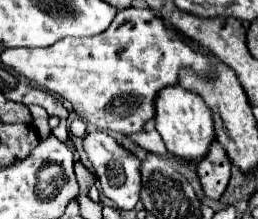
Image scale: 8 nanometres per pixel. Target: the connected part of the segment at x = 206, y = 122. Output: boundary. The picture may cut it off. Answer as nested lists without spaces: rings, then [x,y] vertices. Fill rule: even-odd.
[[[179,84],[165,86],[161,94],[157,94],[153,120],[155,120],[155,128],[161,134],[167,150],[189,162],[199,162],[207,154],[209,144],[215,140],[213,118],[209,114],[209,108],[205,106],[199,94],[191,90],[183,90]]]

